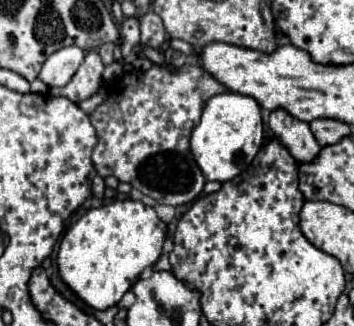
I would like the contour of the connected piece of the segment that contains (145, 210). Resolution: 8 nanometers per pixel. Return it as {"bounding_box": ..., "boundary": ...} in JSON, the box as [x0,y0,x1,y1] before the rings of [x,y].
{"bounding_box":[60,200,166,310],"boundary":[[[116,200],[92,208],[64,234],[60,242],[60,280],[90,308],[106,310],[120,302],[144,268],[156,264],[164,240],[166,224],[158,218],[154,208],[144,206],[140,200]]]}

